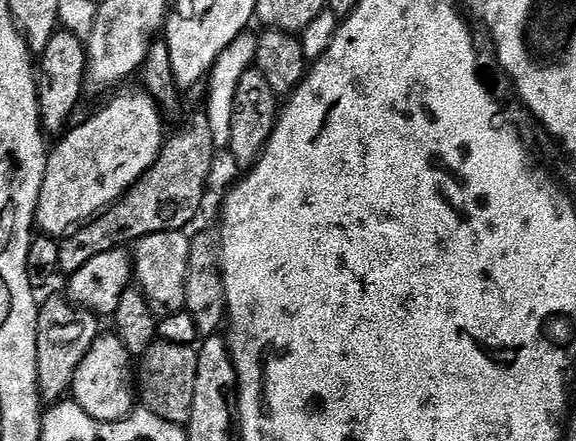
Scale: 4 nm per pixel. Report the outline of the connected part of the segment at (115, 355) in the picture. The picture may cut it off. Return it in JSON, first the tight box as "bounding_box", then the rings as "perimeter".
{"bounding_box":[70,335,137,423],"perimeter":[[[101,335],[89,347],[85,359],[81,359],[81,367],[77,367],[75,378],[71,384],[70,396],[98,423],[114,423],[126,419],[137,405],[137,377],[133,372],[133,357],[116,335]]]}

